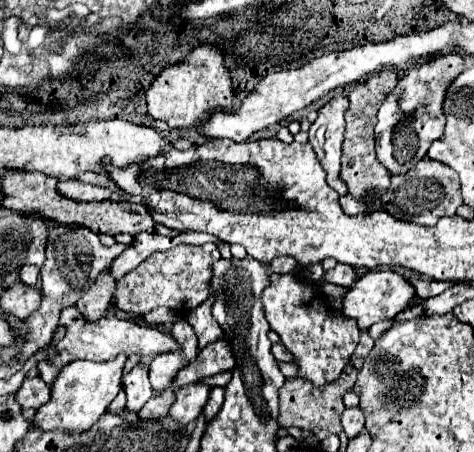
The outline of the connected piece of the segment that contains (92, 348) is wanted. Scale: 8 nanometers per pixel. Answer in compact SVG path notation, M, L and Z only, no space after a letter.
M65 308L65 312L61 312L61 320L59 324L67 326L67 334L61 342L57 342L55 346L49 348L49 354L43 362L37 364L39 368L39 376L45 384L53 384L53 380L59 376L61 368L65 368L69 362L73 360L95 360L95 362L103 362L103 360L113 360L117 358L117 354L125 352L127 356L137 354L137 356L157 356L157 354L165 354L165 352L173 352L179 350L181 346L175 344L173 336L161 334L157 328L145 328L139 326L131 320L119 320L119 318L101 318L99 322L85 322L81 312L77 312L77 308Z

